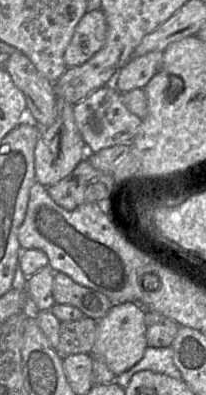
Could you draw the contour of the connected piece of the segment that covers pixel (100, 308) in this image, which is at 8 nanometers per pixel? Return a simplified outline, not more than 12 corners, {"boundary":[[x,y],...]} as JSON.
{"boundary":[[55,270],[55,303],[96,321],[113,307],[105,294]]}

